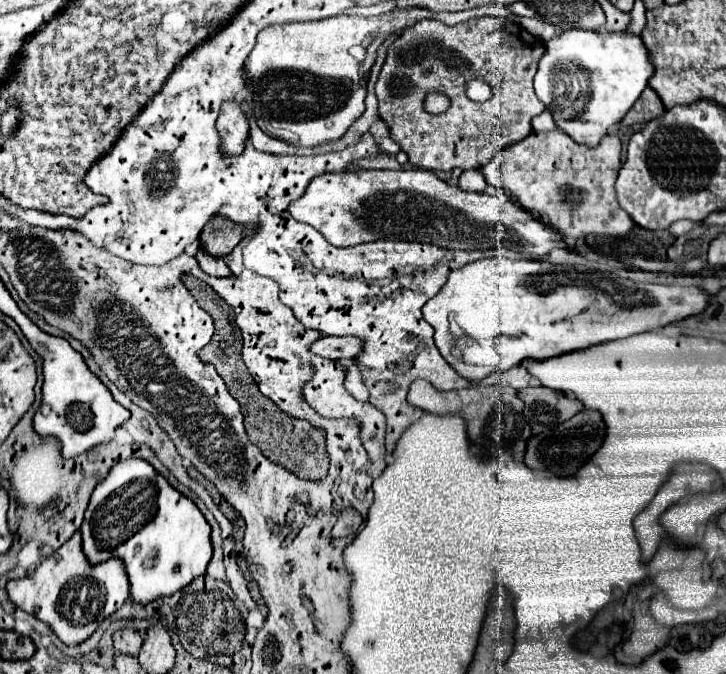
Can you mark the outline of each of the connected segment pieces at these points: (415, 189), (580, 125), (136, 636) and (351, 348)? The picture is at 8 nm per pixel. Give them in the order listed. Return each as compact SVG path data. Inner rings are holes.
M409 168L409 170L343 170L343 172L331 172L331 174L321 174L317 178L313 178L305 190L305 194L291 202L289 212L295 220L305 222L309 226L313 226L315 230L319 230L331 244L335 246L357 246L363 242L373 242L373 240L415 240L415 242L429 242L429 244L437 244L441 248L459 248L459 250L487 250L487 248L499 248L499 250L513 250L519 254L525 254L529 258L545 258L553 248L567 248L573 250L573 246L567 246L557 232L553 230L545 230L543 224L533 218L529 212L525 212L523 208L519 208L517 204L511 202L511 198L503 192L491 196L487 192L463 192L459 186L451 186L443 180L439 180L431 170L419 170L419 168Z
M565 28L561 30L559 38L545 44L545 54L535 74L535 94L551 110L555 124L561 130L565 130L567 136L571 136L577 144L595 148L603 136L611 134L615 126L619 126L623 116L629 112L629 108L645 90L651 72L653 72L651 58L641 38L629 36L625 32L595 34L578 28Z
M125 628L113 634L113 644L115 644L115 652L117 654L129 654L129 656L137 656L141 646L143 646L143 636L137 630Z
M323 336L311 344L311 352L327 358L327 360L341 360L341 358L355 358L361 352L361 342L353 336Z

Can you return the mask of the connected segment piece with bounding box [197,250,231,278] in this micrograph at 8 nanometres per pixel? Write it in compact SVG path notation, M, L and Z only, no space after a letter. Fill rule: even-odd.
M199 250L197 260L199 260L201 270L209 276L217 276L217 278L229 278L231 276L231 270L229 270L229 266L225 264L223 258L213 258L213 256L207 256Z

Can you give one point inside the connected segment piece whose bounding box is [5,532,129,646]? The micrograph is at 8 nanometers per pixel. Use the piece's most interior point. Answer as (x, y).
(72, 596)

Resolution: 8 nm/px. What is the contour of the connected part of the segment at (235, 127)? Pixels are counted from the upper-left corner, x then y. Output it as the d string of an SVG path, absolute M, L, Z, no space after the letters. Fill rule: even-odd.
M237 102L223 106L221 116L217 118L217 132L221 138L223 156L243 154L245 140L249 138L249 122Z

